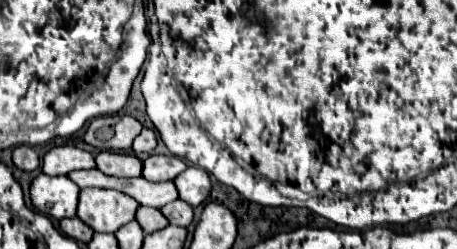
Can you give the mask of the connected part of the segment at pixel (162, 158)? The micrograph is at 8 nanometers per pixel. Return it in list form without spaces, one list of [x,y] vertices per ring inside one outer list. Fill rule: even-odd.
[[[150,155],[144,161],[142,177],[150,181],[172,181],[176,179],[188,165],[174,155]]]

